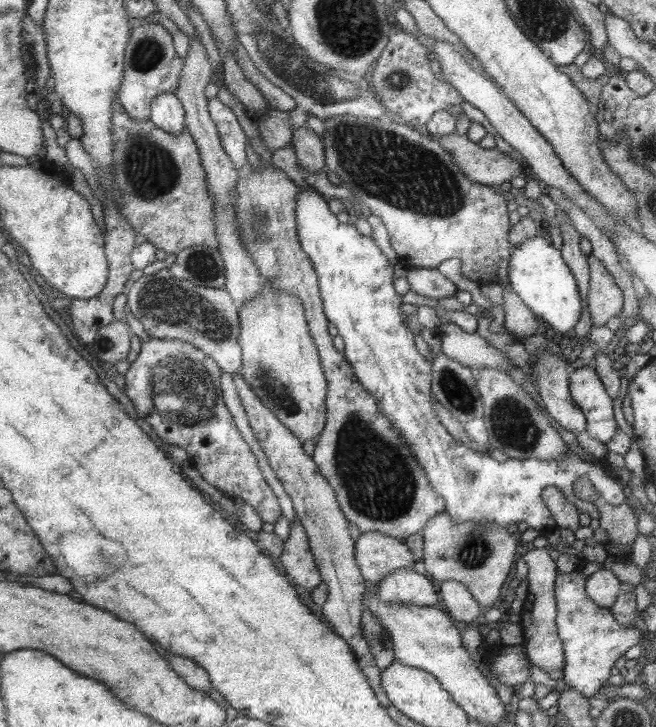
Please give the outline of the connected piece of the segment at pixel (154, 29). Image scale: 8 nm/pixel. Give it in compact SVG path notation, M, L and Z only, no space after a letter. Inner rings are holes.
M146 22L134 27L133 34L125 46L125 74L121 81L117 101L137 123L145 123L151 116L151 102L158 94L177 88L182 70L179 58L173 52L171 36L159 23Z

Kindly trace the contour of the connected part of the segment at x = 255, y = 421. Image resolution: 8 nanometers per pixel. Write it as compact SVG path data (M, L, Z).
M233 373L231 376L237 389L239 404L247 417L248 426L254 432L268 465L275 473L275 478L282 484L284 492L291 499L296 518L307 532L312 557L316 561L322 583L328 590L326 602L321 605L321 614L332 626L333 631L351 648L352 654L359 661L360 671L371 684L372 691L379 701L385 704L387 696L381 689L380 669L376 666L371 648L360 631L360 618L363 616L363 597L367 581L356 565L356 541L347 529L348 519L340 510L335 491L324 475L320 473L313 459L303 451L301 440L273 415L269 408L265 407L265 404L256 397L241 375Z

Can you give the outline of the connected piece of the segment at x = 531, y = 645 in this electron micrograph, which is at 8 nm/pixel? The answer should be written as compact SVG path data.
M528 547L523 554L527 564L528 592L522 606L520 625L523 634L523 650L533 666L541 669L550 679L563 676L563 650L555 628L556 602L554 580L558 573L546 547Z

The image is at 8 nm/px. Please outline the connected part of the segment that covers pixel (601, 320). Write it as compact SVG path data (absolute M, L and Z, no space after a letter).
M591 254L588 263L587 306L593 326L603 326L611 317L617 317L623 304L621 290L615 285L613 276L599 260Z

